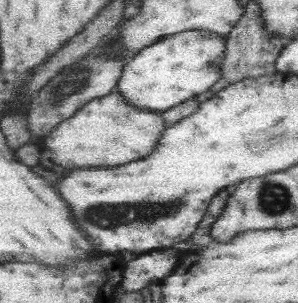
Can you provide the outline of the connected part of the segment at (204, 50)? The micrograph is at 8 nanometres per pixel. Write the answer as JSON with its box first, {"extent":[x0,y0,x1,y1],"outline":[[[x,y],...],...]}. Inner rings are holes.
{"extent":[116,30,227,113],"outline":[[[187,30],[147,46],[125,63],[116,91],[139,109],[162,113],[208,92],[223,78],[220,64],[227,52],[227,39],[210,31]]]}

